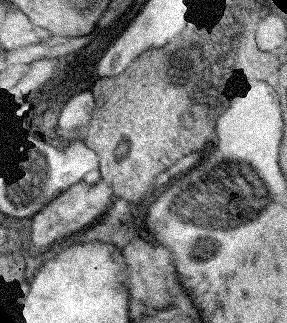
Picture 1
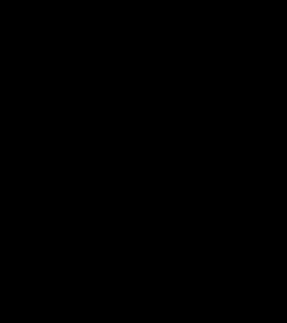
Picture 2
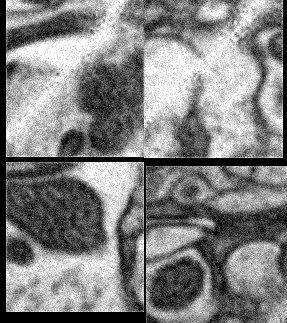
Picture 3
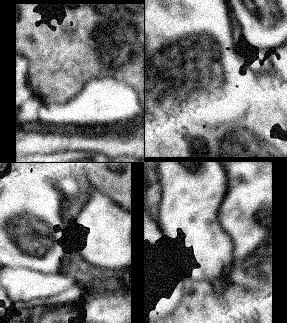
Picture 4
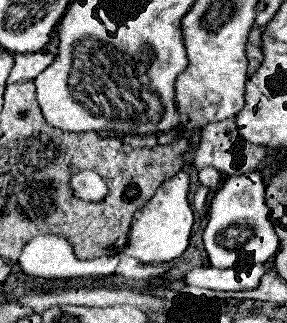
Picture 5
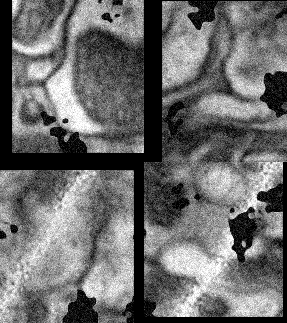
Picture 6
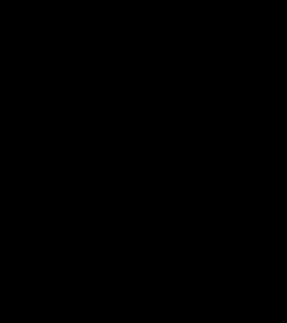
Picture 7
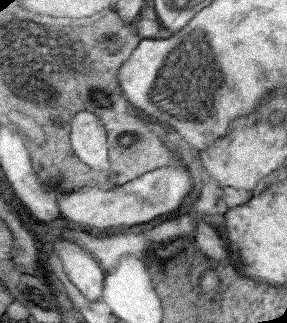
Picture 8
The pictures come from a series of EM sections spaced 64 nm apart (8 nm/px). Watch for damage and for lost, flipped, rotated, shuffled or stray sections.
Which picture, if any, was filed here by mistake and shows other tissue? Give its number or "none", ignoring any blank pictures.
none

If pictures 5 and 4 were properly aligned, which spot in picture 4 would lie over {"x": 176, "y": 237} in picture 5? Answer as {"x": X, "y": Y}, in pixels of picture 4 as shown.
{"x": 93, "y": 239}

